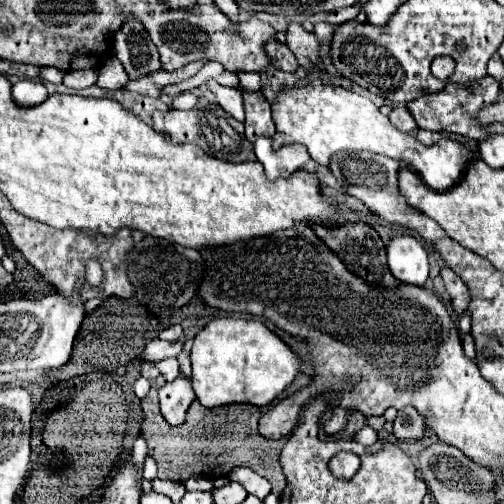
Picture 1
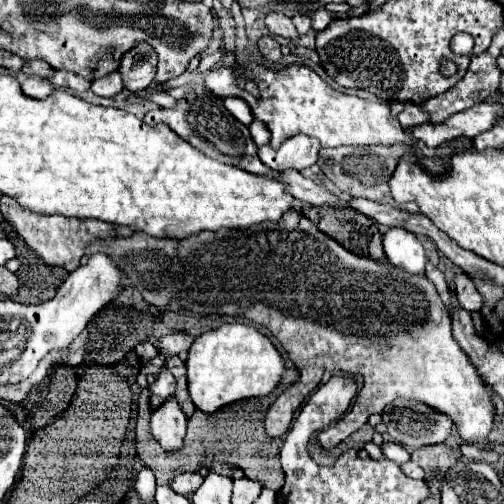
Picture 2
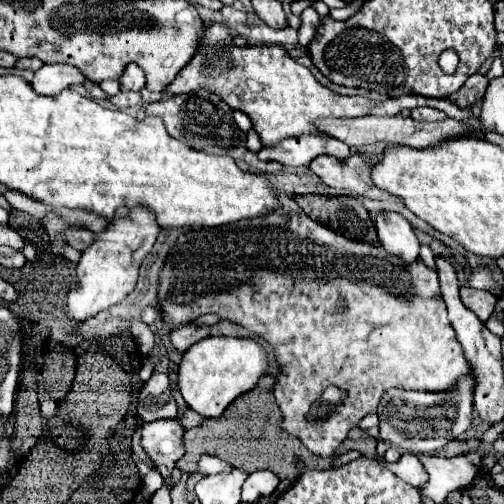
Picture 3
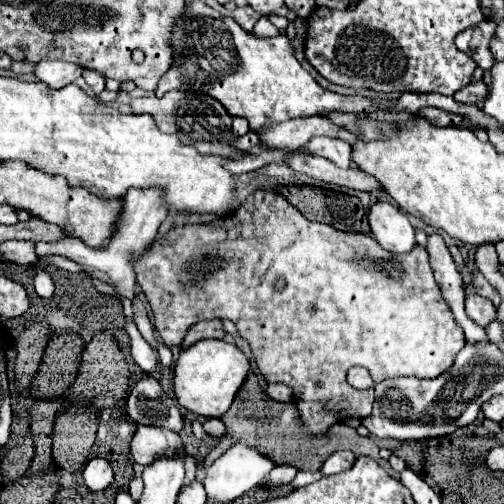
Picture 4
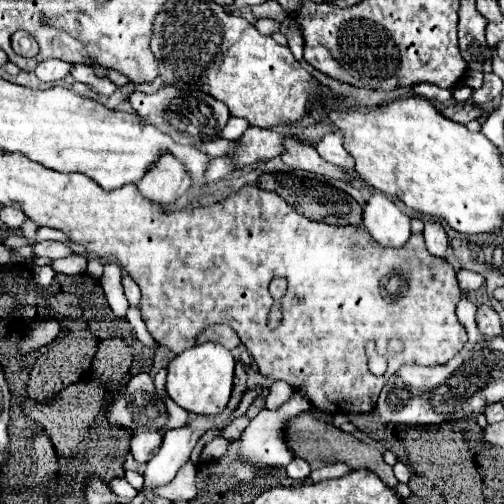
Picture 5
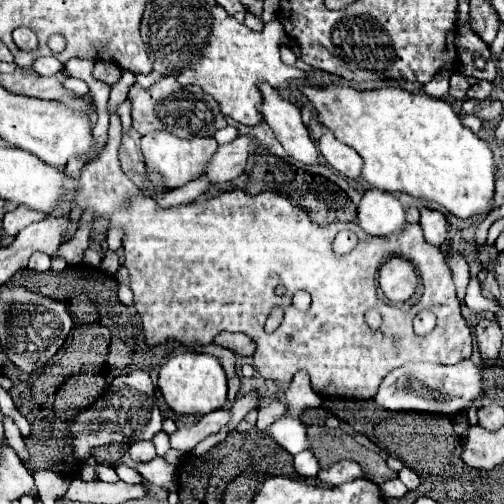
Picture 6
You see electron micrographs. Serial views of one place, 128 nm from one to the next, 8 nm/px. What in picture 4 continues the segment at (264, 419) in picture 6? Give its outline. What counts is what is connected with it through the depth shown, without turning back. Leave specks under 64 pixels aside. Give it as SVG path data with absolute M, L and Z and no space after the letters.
M268 384L268 388L266 388L266 392L274 398L274 400L280 400L280 402L290 402L290 398L292 398L292 392L288 390L288 386L282 386L282 384Z

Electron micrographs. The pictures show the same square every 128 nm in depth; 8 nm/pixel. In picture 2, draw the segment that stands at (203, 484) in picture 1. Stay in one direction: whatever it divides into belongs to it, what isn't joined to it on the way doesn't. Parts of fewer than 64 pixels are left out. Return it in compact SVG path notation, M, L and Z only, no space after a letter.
M192 476L192 480L180 480L180 478L174 478L172 484L170 484L170 488L172 488L174 492L178 492L178 494L192 494L194 490L200 488L200 482L198 482L196 476Z

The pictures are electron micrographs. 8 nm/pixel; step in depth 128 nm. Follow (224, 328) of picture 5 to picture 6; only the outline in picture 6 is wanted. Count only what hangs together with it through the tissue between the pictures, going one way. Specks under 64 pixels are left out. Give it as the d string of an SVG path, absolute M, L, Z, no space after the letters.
M220 332L220 336L214 338L214 344L224 346L238 356L252 356L254 354L254 344L246 334L236 334L236 332Z

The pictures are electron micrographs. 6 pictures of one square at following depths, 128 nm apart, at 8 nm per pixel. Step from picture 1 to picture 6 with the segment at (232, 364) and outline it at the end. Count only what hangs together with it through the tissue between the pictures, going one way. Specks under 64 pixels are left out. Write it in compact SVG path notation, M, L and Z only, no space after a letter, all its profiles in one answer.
M200 352L176 354L170 358L158 376L158 388L166 400L166 404L178 414L208 414L226 404L226 372L218 358Z

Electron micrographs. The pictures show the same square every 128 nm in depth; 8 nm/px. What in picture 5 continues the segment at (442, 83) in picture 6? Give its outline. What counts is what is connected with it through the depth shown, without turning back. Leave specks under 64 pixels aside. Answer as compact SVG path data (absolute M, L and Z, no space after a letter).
M420 84L412 88L416 96L422 96L426 100L430 100L432 104L444 104L452 98L452 90L442 90L438 86L430 86L430 84Z

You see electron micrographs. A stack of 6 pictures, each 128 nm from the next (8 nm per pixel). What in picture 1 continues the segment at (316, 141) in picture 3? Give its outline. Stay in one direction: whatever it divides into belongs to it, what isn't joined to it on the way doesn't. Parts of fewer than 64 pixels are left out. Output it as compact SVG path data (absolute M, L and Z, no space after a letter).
M266 136L256 138L254 154L256 154L258 162L262 162L268 180L288 176L288 174L300 170L310 160L310 156L308 156L308 152L304 152L304 148L284 146L284 148L274 150L272 140Z

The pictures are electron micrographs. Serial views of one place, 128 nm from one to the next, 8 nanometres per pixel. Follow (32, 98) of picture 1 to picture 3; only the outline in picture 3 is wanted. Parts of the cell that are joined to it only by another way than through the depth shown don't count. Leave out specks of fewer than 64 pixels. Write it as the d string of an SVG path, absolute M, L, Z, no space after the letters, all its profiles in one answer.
M44 64L40 70L34 72L34 80L30 82L30 86L36 94L54 96L64 88L84 84L84 80L86 78L76 68L72 68L68 64L54 64L54 66Z

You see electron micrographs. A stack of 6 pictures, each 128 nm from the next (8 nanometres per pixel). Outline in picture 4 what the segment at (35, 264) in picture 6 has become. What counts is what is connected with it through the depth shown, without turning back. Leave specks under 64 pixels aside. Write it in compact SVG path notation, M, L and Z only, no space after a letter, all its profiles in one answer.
M132 188L122 198L122 210L118 214L114 232L112 232L106 248L92 248L78 238L68 238L68 240L60 240L60 242L36 242L34 246L36 246L36 252L60 252L62 256L68 256L70 260L84 266L86 270L96 270L96 272L106 274L110 278L108 286L118 296L124 296L130 302L134 302L136 298L136 272L134 272L136 258L140 254L144 254L146 248L152 244L166 214L168 214L168 210L164 208L162 196L160 196L160 192L156 192L156 188L148 188L148 190Z

